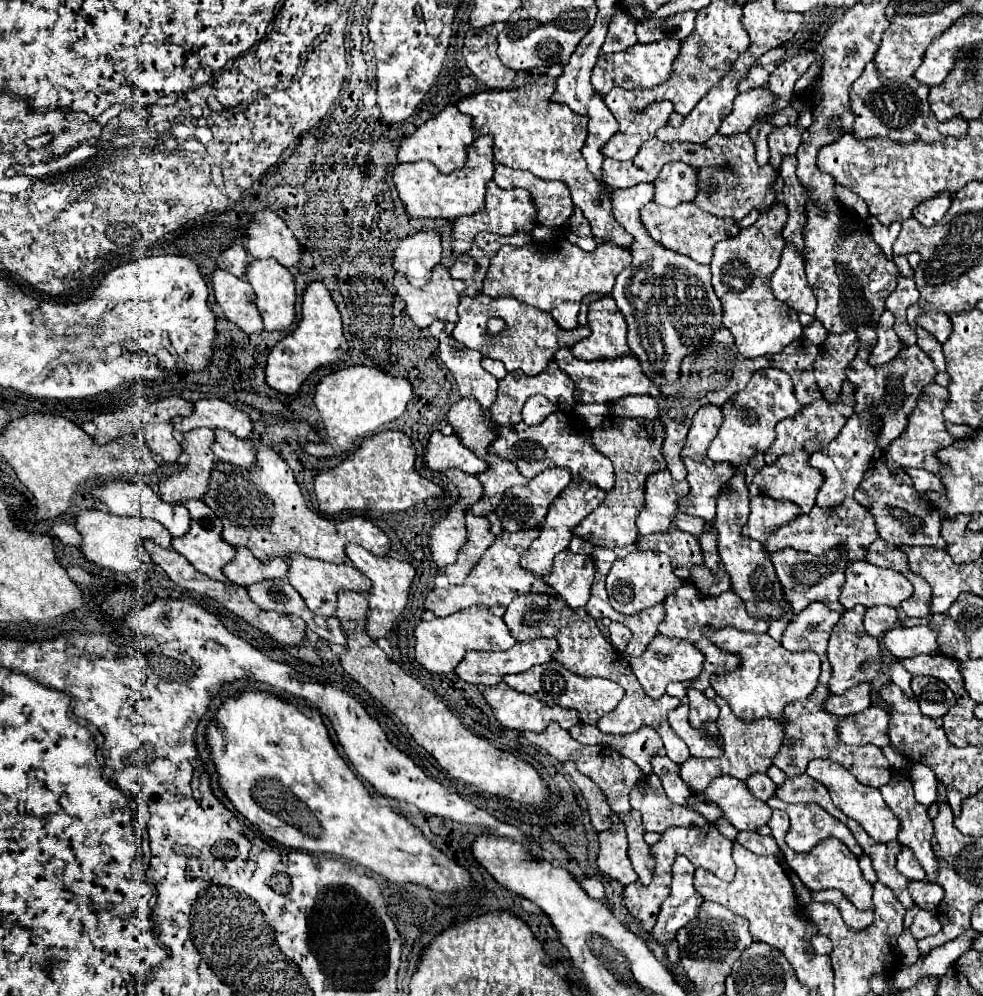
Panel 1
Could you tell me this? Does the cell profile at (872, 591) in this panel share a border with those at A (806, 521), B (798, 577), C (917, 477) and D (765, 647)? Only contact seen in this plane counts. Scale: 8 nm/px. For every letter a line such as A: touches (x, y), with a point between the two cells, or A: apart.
A: touches (856, 561)
B: touches (840, 587)
C: apart
D: apart

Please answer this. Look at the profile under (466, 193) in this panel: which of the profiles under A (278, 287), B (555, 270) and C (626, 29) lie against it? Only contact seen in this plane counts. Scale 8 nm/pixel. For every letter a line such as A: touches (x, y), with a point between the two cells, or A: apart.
A: apart
B: apart
C: apart

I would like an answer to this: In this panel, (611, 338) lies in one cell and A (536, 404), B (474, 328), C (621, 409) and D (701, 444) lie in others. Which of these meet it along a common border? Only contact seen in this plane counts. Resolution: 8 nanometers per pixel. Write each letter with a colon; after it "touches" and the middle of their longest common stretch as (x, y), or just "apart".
A: apart
B: touches (584, 337)
C: apart
D: apart

